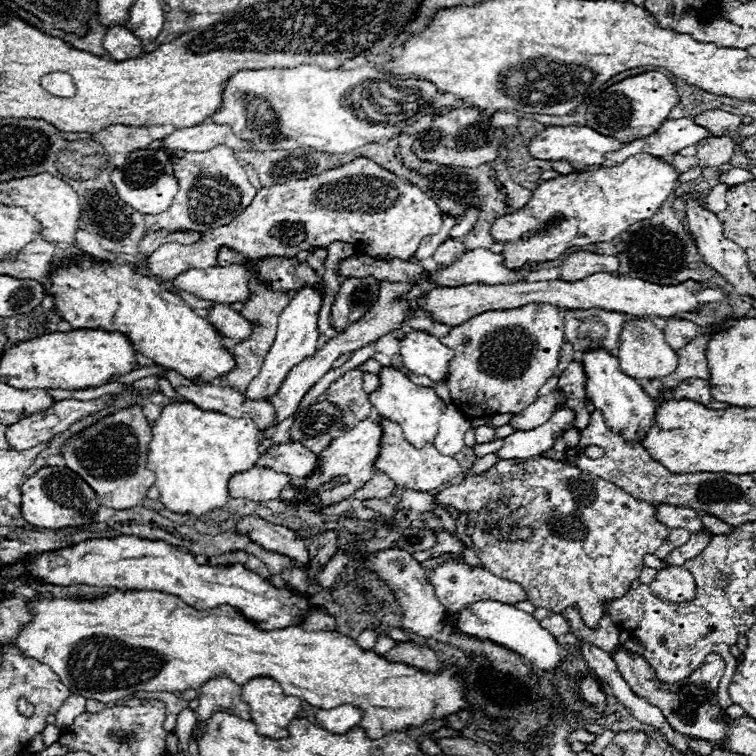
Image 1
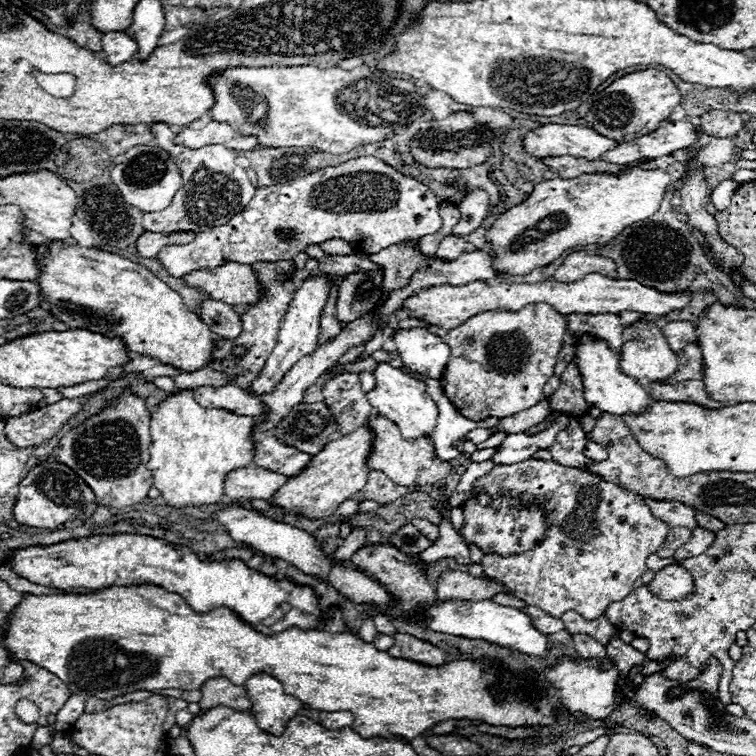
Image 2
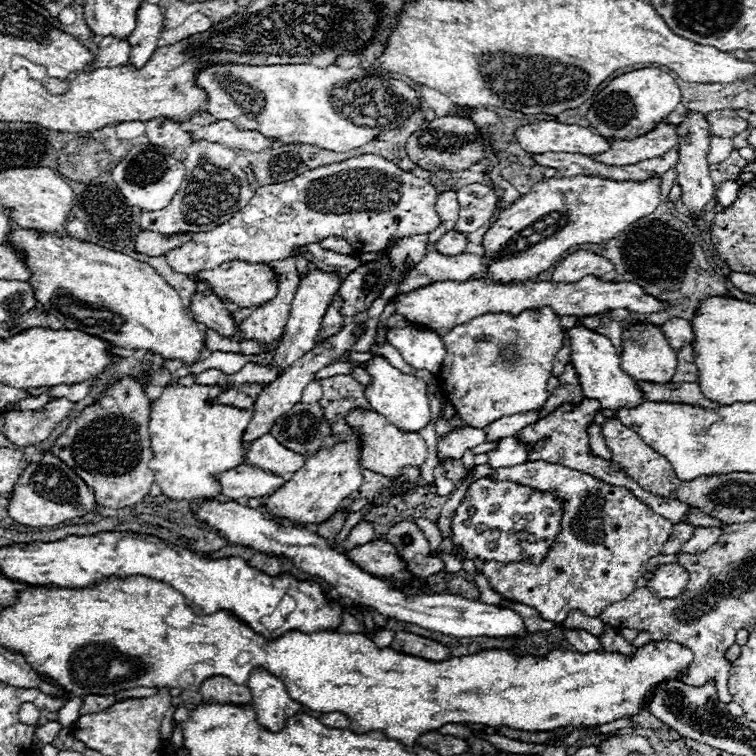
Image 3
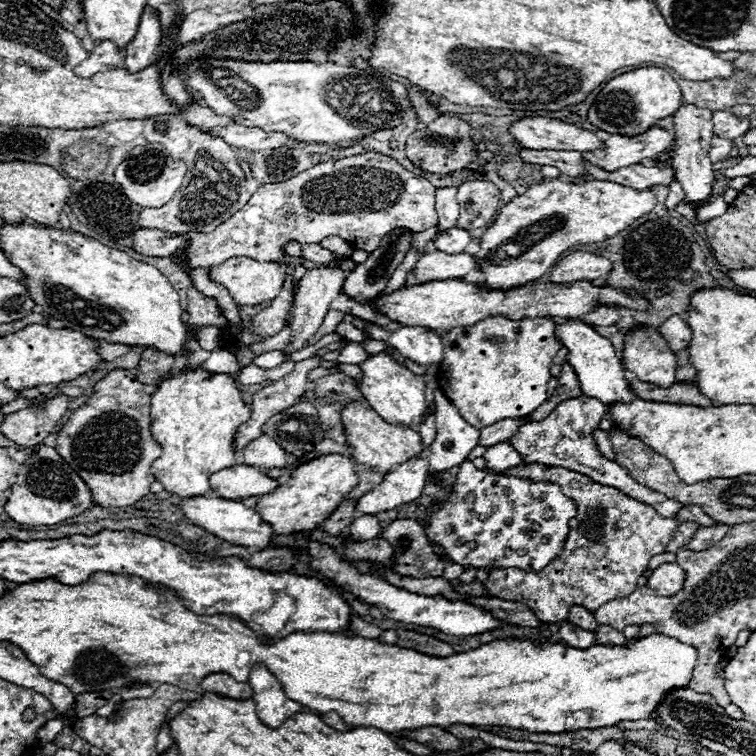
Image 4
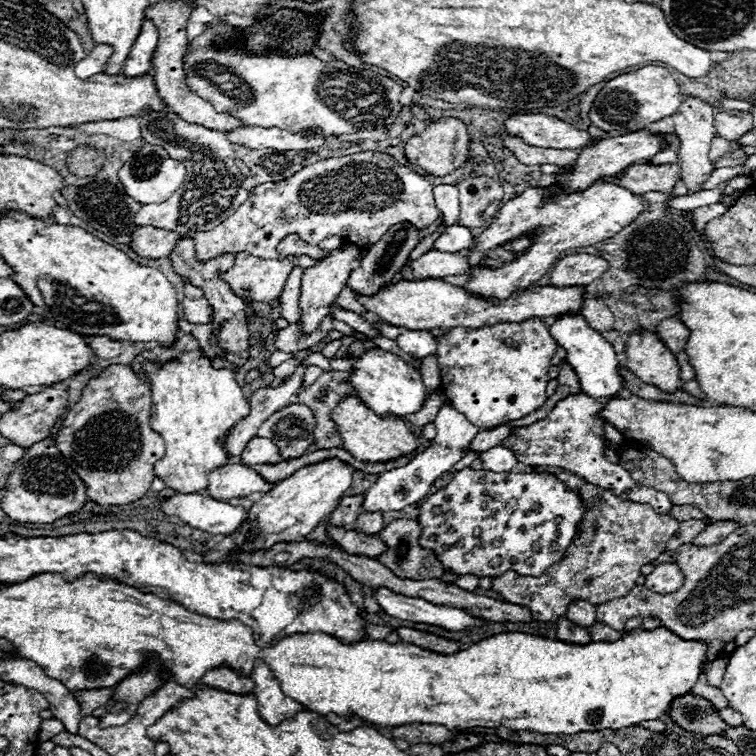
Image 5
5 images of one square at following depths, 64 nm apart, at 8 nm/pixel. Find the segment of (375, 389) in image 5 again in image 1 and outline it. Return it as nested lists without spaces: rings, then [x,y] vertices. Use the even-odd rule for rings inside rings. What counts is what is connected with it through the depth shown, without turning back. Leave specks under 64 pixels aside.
[[[384,366],[380,370],[378,378],[380,378],[380,388],[368,396],[368,400],[378,410],[378,414],[382,418],[388,418],[388,420],[400,424],[404,438],[410,444],[414,444],[416,448],[422,448],[424,444],[432,444],[434,436],[438,432],[440,414],[444,408],[444,402],[436,396],[436,392],[432,388],[414,384],[412,380],[408,380],[406,374],[402,374],[396,368],[388,368],[388,366]]]

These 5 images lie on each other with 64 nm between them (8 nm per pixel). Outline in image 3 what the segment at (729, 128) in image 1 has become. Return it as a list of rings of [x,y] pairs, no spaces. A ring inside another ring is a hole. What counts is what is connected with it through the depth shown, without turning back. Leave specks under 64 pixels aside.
[[[710,112],[706,118],[710,122],[712,136],[720,138],[734,138],[748,128],[748,122],[738,118],[734,112]]]

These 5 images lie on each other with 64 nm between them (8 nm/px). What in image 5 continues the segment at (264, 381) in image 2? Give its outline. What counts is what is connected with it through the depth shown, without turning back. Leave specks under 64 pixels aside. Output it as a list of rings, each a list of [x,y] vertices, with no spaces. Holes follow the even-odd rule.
[[[342,244],[340,248],[328,252],[326,258],[318,260],[314,266],[306,268],[304,270],[304,276],[302,276],[302,286],[300,286],[300,314],[302,314],[302,320],[298,322],[300,328],[304,332],[312,332],[318,328],[318,324],[322,322],[324,316],[328,316],[328,304],[332,304],[336,300],[336,296],[342,292],[342,288],[348,284],[348,276],[352,272],[352,262],[358,260],[358,256],[362,254],[360,246],[356,244]]]

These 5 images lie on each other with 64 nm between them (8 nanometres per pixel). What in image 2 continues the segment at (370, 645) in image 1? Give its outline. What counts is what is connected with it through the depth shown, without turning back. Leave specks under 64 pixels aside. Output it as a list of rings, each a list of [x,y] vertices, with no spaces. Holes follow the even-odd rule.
[[[368,618],[367,620],[364,621],[362,626],[360,627],[358,631],[358,637],[364,640],[365,642],[370,642],[373,643],[374,638],[378,634],[374,621],[372,618]]]

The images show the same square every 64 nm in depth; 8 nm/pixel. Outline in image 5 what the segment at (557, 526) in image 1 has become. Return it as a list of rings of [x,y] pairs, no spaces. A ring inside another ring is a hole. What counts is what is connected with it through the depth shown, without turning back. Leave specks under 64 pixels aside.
[[[558,474],[558,478],[570,488],[580,488],[580,494],[588,504],[584,520],[578,528],[580,536],[572,542],[564,560],[548,568],[542,576],[518,578],[514,572],[506,572],[496,576],[492,584],[492,590],[502,598],[512,600],[512,604],[524,604],[524,608],[528,608],[532,618],[538,622],[556,622],[566,614],[568,604],[574,600],[602,604],[612,598],[626,596],[636,586],[640,568],[666,552],[666,542],[678,530],[678,520],[668,514],[654,512],[648,504],[622,500],[610,490],[588,484],[574,474]]]

